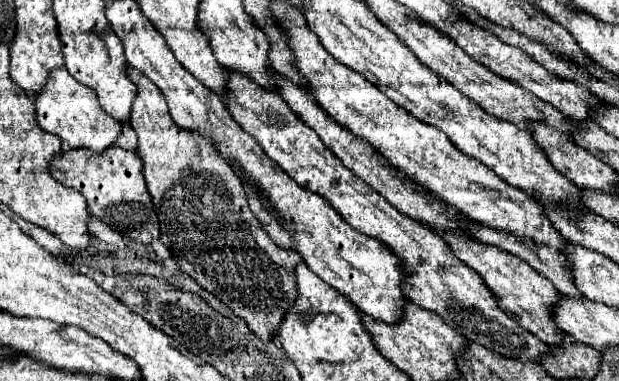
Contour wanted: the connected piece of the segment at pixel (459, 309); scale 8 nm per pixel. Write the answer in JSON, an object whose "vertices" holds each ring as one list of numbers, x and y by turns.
{"vertices":[[231,72,229,88,231,96,227,96,225,106,229,108,231,116,247,134,257,140,263,152,275,164,279,164,283,172,287,172,301,188,325,198,335,208,335,212,347,224,351,224,351,228,383,242,393,250,393,254,403,264,403,294,409,300,443,316,445,324,451,324,451,328,467,336,467,340,487,344,501,356,519,356,521,360,539,362,539,356,547,352,547,344,541,342,535,334,525,332,525,328,519,328,519,324,515,324,515,320,511,320,511,316,507,316,507,312,495,304,495,296,487,292,487,286,479,274,463,266,463,262,451,254,439,236,435,236,423,224,401,214,351,170,343,168,341,160,325,148,321,138,303,120,297,118,297,114,281,96,263,92,253,80,235,76,235,72]]}

